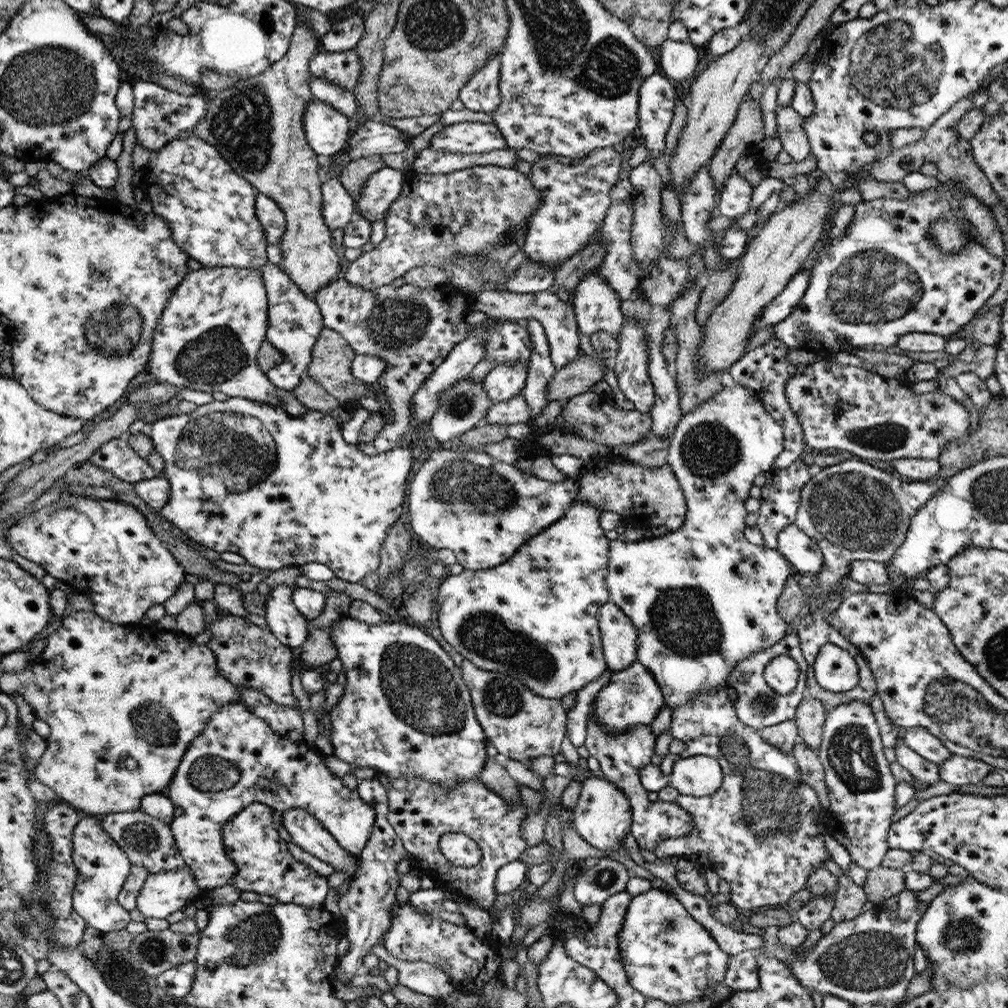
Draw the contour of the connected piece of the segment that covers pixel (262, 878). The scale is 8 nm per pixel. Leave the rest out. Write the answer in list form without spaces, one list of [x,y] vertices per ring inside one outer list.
[[[252,803],[225,824],[224,841],[229,856],[238,865],[238,872],[229,884],[240,892],[257,892],[274,896],[280,903],[317,906],[328,896],[328,877],[318,876],[312,868],[298,861],[286,848],[286,842],[278,836],[272,820],[274,812],[270,805]]]

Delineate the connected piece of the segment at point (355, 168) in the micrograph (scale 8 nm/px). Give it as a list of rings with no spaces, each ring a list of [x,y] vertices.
[[[370,155],[352,160],[350,164],[340,170],[341,184],[345,186],[350,194],[353,194],[353,199],[359,201],[359,195],[363,190],[366,180],[380,170],[385,168],[385,163],[380,155]]]

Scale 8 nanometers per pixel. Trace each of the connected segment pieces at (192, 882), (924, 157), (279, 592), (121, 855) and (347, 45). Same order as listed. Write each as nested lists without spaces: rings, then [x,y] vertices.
[[[187,865],[180,870],[148,874],[138,896],[136,908],[148,918],[168,918],[178,910],[193,904],[202,890],[193,869]]]
[[[969,94],[968,98],[958,100],[948,112],[944,112],[939,116],[934,124],[927,128],[924,136],[915,143],[890,150],[884,156],[878,158],[870,166],[870,174],[879,182],[902,182],[905,176],[912,172],[919,172],[920,167],[926,163],[934,163],[940,171],[940,177],[957,181],[960,187],[967,189],[982,205],[990,210],[996,209],[998,200],[995,191],[992,189],[987,177],[982,173],[975,164],[972,145],[969,140],[962,138],[957,131],[958,121],[974,107],[974,97],[976,94]]]
[[[296,584],[277,585],[266,596],[264,617],[270,632],[281,644],[292,649],[302,647],[309,635],[309,622],[293,603]]]
[[[86,815],[78,820],[72,834],[72,860],[78,869],[78,880],[72,892],[74,910],[86,925],[103,934],[126,929],[131,921],[129,910],[118,902],[118,895],[133,865],[126,853],[106,834],[102,819]]]
[[[358,14],[342,18],[332,24],[332,29],[322,35],[322,50],[326,52],[346,52],[356,48],[365,34],[365,19]]]

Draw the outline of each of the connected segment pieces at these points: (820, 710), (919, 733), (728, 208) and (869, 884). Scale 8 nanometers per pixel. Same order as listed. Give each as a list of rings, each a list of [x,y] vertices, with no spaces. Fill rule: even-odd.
[[[803,698],[797,707],[794,722],[798,734],[810,748],[817,749],[821,745],[823,727],[828,709],[823,707],[820,699]]]
[[[913,727],[912,729],[905,730],[903,738],[910,750],[937,766],[951,756],[951,752],[946,748],[944,742],[924,728]]]
[[[734,172],[721,191],[720,201],[717,204],[720,214],[731,219],[739,219],[746,214],[752,201],[753,189],[744,178]]]
[[[882,865],[870,870],[863,886],[866,900],[878,905],[900,894],[905,889],[904,874],[905,870]]]

